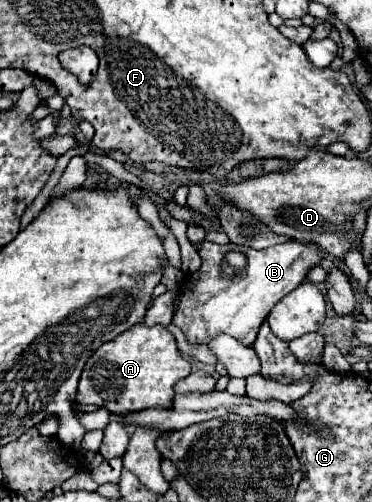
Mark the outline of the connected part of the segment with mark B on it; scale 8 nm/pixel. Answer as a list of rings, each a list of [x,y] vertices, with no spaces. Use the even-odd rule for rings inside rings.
[[[203,241],[199,247],[199,255],[201,255],[201,267],[195,273],[189,273],[183,281],[183,287],[179,289],[179,303],[173,315],[173,323],[185,333],[189,343],[207,343],[215,333],[227,333],[231,337],[235,337],[239,343],[243,345],[253,345],[257,331],[261,327],[261,323],[265,321],[265,317],[269,315],[271,307],[287,293],[291,293],[309,273],[309,269],[321,265],[323,259],[323,251],[315,245],[315,243],[301,243],[301,241],[289,241],[283,245],[273,245],[267,249],[251,249],[251,247],[233,247],[233,243],[229,245],[217,245],[211,241]],[[229,251],[241,251],[247,257],[247,265],[243,271],[233,273],[233,275],[225,275],[223,263],[225,263],[225,255]]]

